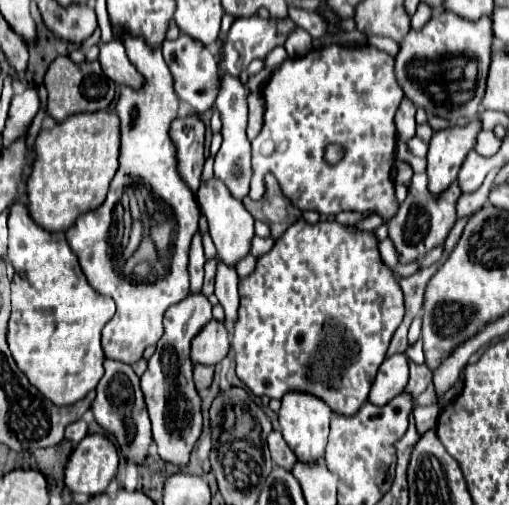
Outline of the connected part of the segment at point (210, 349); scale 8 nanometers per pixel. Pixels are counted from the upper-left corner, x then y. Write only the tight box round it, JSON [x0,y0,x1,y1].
[192,321,230,365]

